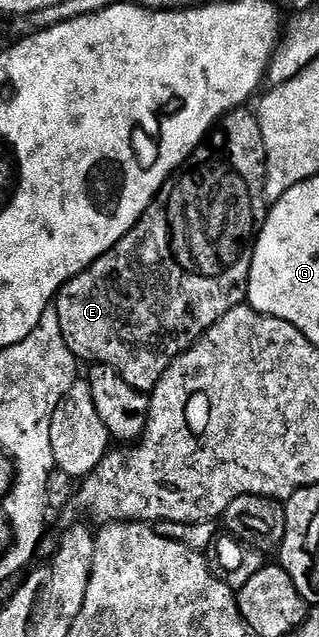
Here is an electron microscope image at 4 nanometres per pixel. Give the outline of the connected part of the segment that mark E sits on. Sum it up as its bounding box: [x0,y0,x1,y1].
[54,107,270,394]

